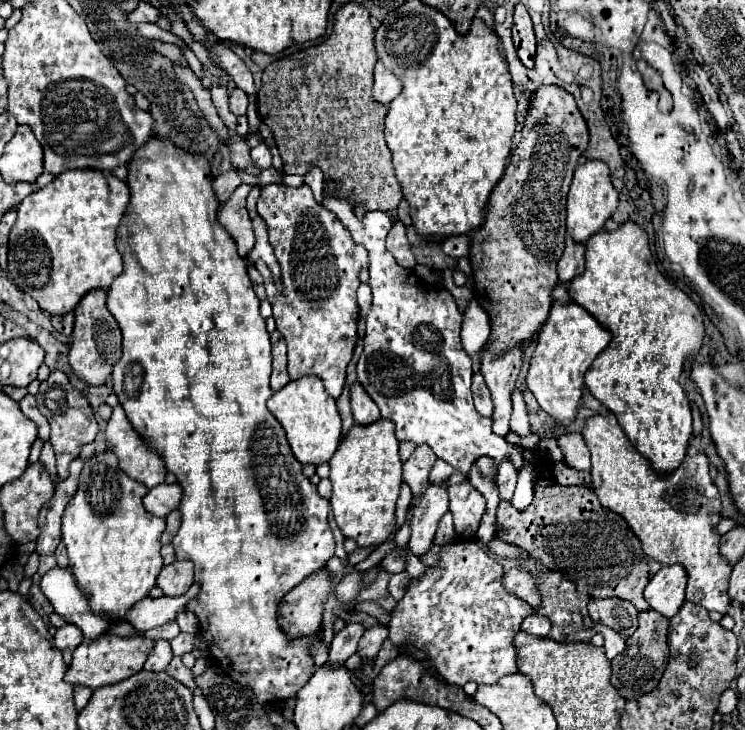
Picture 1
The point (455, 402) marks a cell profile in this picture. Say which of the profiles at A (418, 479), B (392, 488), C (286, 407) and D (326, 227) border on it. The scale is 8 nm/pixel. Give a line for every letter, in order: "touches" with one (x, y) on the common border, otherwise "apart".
A: touches (430, 449)
B: touches (394, 428)
C: apart
D: touches (348, 232)

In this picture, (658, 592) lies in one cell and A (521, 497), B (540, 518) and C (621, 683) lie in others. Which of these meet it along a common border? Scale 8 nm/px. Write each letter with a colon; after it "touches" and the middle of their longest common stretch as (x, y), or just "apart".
A: apart
B: touches (644, 596)
C: touches (660, 613)

